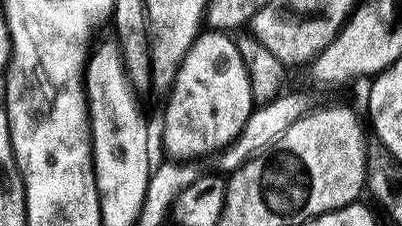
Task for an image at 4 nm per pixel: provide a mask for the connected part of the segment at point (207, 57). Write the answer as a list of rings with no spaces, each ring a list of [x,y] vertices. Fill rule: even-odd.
[[[215,29],[201,30],[186,53],[166,102],[168,109],[164,113],[164,147],[172,154],[169,156],[173,160],[196,161],[199,155],[212,157],[235,141],[254,109],[246,65],[238,53],[235,38]]]

